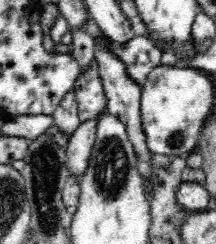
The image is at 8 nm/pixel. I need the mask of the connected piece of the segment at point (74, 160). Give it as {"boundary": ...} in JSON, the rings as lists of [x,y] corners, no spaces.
{"boundary":[[[96,119],[92,121],[81,122],[81,124],[68,137],[67,149],[67,168],[69,175],[73,175],[78,182],[81,181],[82,175],[86,173],[88,167],[91,149],[95,140],[95,123]]]}

